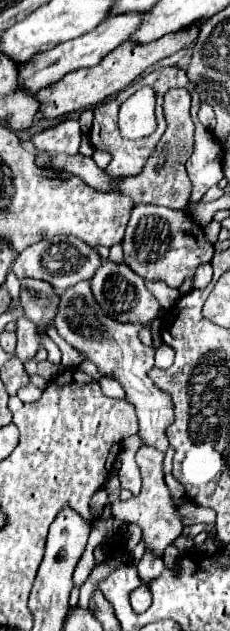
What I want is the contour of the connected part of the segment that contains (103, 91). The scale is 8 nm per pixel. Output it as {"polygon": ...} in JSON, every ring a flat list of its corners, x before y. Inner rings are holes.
{"polygon":[[190,24,186,30,170,32,170,34,158,38,156,42,148,42,148,44,124,42,124,44,120,44,100,64,88,66,88,68,82,68,82,70,74,70,74,72,66,74,66,78,62,78,62,82,56,82,50,88,40,90,40,94,38,94,40,112,44,114,44,118,60,118,64,114,70,114,70,112,76,112,76,110,84,110,84,108,92,108,92,106,104,102,108,96,114,96,120,90,124,90,144,70,148,70,154,62,160,62,162,58,172,56,178,50,186,48,188,44,192,44,198,38,198,30,200,30,200,24]]}

